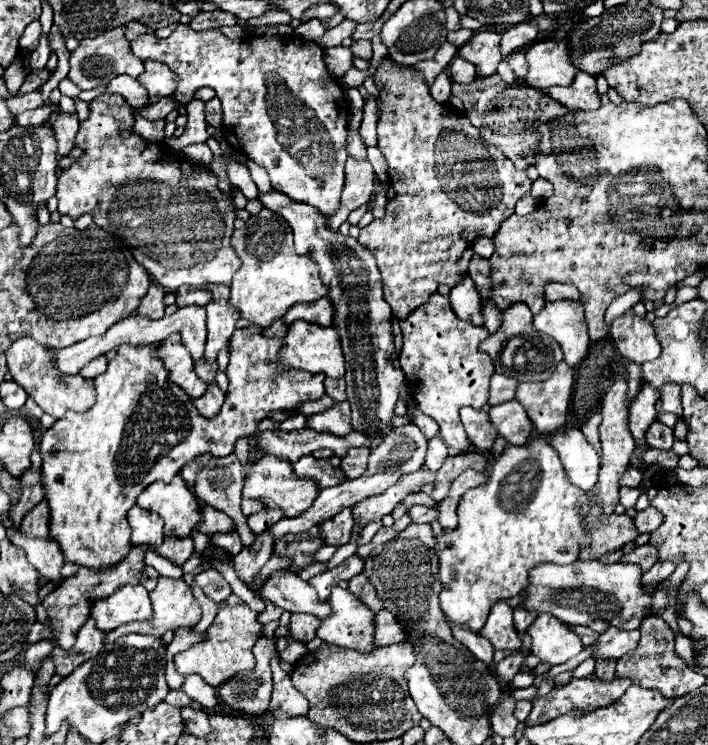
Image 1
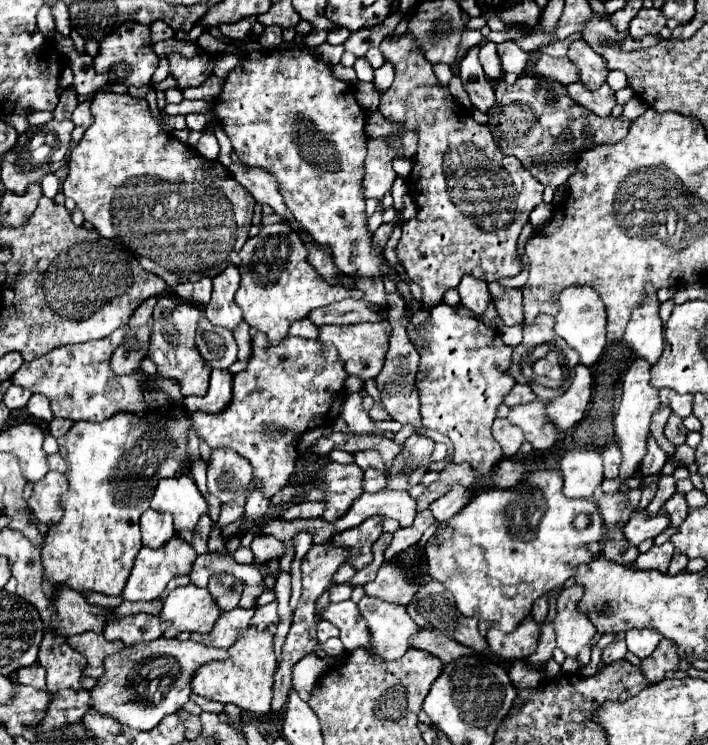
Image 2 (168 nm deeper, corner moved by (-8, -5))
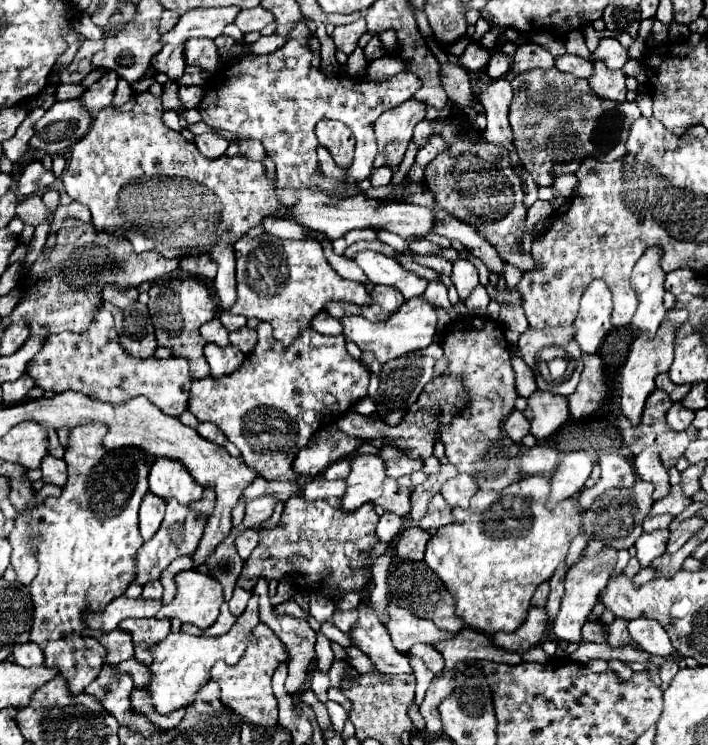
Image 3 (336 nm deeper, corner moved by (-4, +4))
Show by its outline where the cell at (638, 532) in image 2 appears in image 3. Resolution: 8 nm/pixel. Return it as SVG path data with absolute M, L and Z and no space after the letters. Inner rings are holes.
M672 485L666 497L662 497L662 499L654 501L654 505L652 505L652 509L650 509L648 517L654 517L654 515L662 515L662 513L680 515L680 513L682 513L682 509L684 509L686 505L690 505L690 503L692 503L692 499L682 495L682 491L680 491L680 485Z

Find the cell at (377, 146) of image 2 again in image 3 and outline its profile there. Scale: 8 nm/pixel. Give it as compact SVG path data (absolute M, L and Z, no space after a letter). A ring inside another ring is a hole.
M408 99L400 103L398 107L384 111L376 125L376 143L378 143L378 155L374 161L376 167L398 167L404 159L404 153L408 149L408 143L412 139L414 125L422 121L426 115L426 107L422 103L416 103L416 99Z

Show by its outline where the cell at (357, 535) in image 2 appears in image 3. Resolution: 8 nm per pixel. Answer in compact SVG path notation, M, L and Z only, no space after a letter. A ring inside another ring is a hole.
M294 495L284 503L282 521L276 529L260 529L260 545L244 561L238 585L252 589L258 577L280 579L288 575L300 591L318 593L328 597L328 593L362 591L368 585L370 571L364 569L368 551L376 545L376 523L378 515L370 503L356 511L344 513L336 507L336 499L324 501L304 501Z

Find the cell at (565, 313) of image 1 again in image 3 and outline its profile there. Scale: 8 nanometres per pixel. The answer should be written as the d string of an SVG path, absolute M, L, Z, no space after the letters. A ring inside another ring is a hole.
M594 279L580 299L580 311L574 319L574 341L584 353L596 353L602 339L614 328L611 322L612 295L604 281Z

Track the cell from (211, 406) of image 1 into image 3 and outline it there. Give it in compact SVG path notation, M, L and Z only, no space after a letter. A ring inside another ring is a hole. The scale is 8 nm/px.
M206 345L204 355L206 355L206 361L212 369L214 379L222 379L222 377L230 375L232 371L236 371L240 367L240 363L244 361L244 357L246 357L242 351L238 351L232 345L226 347L226 349L220 349L216 345Z

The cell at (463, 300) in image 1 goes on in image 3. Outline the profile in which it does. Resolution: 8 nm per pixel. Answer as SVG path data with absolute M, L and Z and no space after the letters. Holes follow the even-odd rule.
M456 259L454 269L452 269L452 283L458 289L460 299L468 299L474 287L478 285L478 269L468 261L468 259Z

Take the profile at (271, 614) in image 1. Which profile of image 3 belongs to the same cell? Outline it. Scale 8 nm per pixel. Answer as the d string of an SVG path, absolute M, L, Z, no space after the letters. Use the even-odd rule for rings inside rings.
M252 595L248 601L248 607L244 609L244 613L238 617L234 627L226 635L204 637L204 635L188 635L184 631L170 633L166 639L162 639L160 643L150 647L150 653L154 655L154 661L148 665L152 679L140 691L144 691L148 695L156 713L160 713L160 715L166 715L174 709L186 707L186 703L190 703L194 699L194 693L202 685L208 683L210 669L216 661L222 659L228 665L236 665L240 661L240 655L244 655L244 651L246 651L246 643L252 639L252 629L258 623L260 623L260 619L258 619L258 595Z

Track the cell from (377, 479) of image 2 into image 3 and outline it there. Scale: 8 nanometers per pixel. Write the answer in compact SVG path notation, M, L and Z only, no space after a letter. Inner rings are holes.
M386 445L386 453L382 453L380 457L384 459L386 465L386 477L392 479L398 479L402 475L412 475L422 467L420 459L410 459L406 453L402 453L402 449L394 449L390 445Z

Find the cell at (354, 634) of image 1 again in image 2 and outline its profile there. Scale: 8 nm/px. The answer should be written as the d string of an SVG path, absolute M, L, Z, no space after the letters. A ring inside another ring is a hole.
M364 596L358 604L362 618L368 622L374 648L370 654L382 660L398 660L410 648L410 638L420 632L416 622L406 612L406 606L388 604Z

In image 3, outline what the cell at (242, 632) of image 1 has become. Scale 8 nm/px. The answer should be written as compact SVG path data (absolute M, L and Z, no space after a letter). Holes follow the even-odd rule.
M264 623L256 625L252 633L254 633L254 641L248 643L248 649L242 655L242 659L232 667L226 663L216 663L210 675L212 675L212 681L220 685L220 701L226 707L246 717L246 721L254 725L270 727L270 725L276 725L278 721L278 703L272 693L272 673L282 661L288 659L288 655L286 655L284 643Z

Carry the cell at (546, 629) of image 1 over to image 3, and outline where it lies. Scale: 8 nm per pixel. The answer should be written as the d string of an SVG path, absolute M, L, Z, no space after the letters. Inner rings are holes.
M604 547L596 557L592 559L580 559L568 573L564 579L564 595L562 595L562 605L560 605L560 613L556 617L556 623L552 625L552 631L558 639L566 641L566 643L580 643L580 631L582 625L586 623L592 607L596 605L596 593L602 591L604 583L608 583L614 567L618 561L618 551L612 547Z

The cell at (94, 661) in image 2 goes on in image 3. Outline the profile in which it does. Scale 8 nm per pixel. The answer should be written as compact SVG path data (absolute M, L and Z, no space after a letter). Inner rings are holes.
M114 629L110 633L102 633L98 637L98 641L106 647L106 663L108 665L118 665L120 661L134 657L132 637L120 629Z

